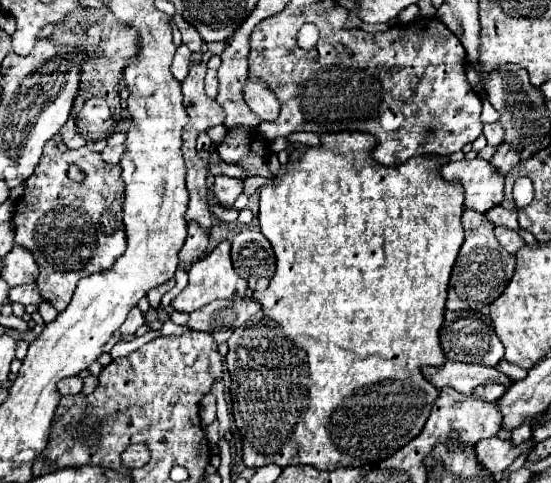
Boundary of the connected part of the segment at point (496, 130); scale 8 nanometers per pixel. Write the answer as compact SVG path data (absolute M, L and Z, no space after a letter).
M499 122L495 124L485 124L483 126L483 136L487 138L489 146L499 146L503 142L503 128Z

